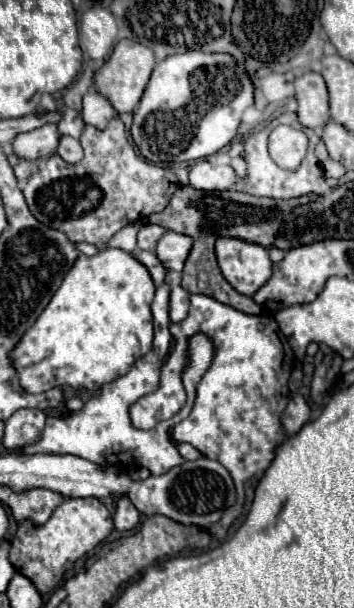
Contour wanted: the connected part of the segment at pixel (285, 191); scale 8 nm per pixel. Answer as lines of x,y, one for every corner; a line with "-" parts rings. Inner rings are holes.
281,114
279,118
275,118
271,124
267,124
263,130
251,134
249,138
245,138
245,150
243,150
243,160
247,162
247,176
237,180
235,188
239,192
245,192
245,194
251,194
251,196
265,196
265,198
275,198
275,200
287,200
287,198
299,198
299,196
305,196
305,194
327,194
331,188
327,186
325,178
323,178
323,170
313,154
313,148
315,144
319,142
319,136
313,132
313,130
307,130
299,124
297,120
297,114
-
277,124
287,124
287,126
293,126
301,132
307,134
309,138
309,150
307,150
307,156
305,160
299,164
297,170
285,170
285,168
279,168
269,152
267,152
267,136
269,132
277,126

